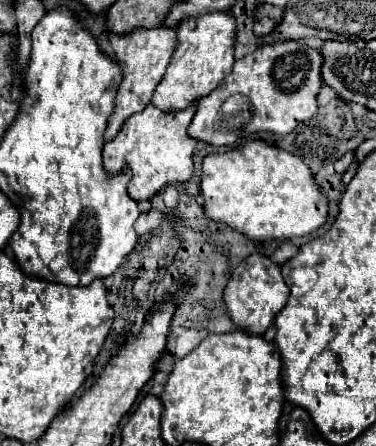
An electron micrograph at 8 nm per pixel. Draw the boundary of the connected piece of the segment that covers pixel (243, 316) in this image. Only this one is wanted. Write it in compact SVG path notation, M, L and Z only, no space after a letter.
M251 255L239 267L233 271L225 291L223 291L223 303L231 317L231 321L249 335L263 335L267 327L273 323L275 315L285 307L285 299L289 295L289 287L285 285L281 277L281 267L273 263L265 255Z

